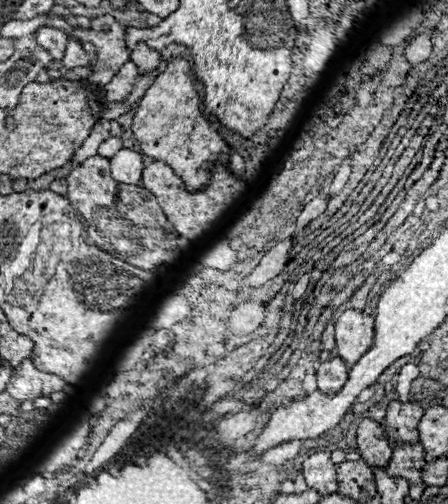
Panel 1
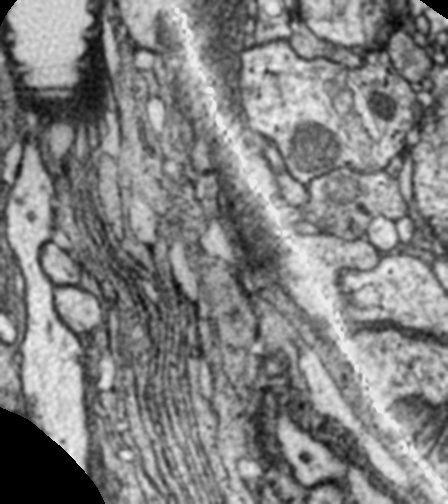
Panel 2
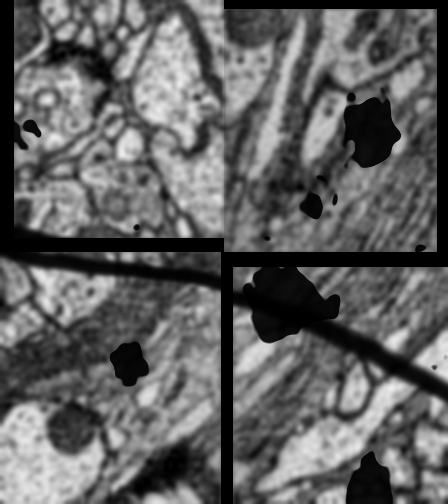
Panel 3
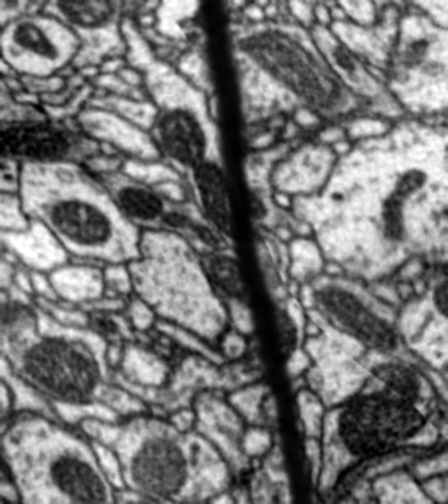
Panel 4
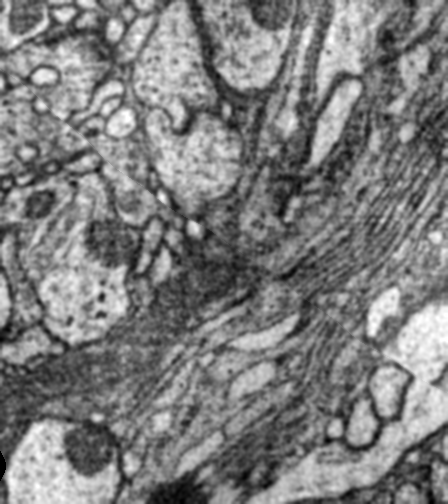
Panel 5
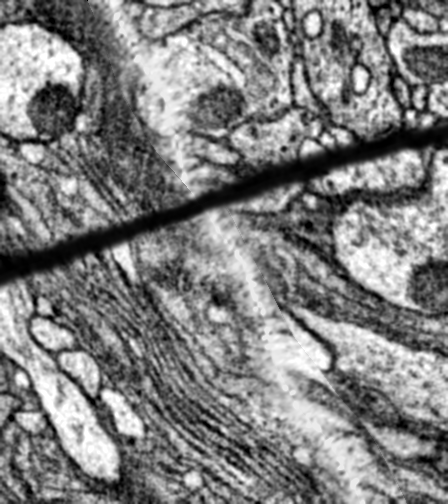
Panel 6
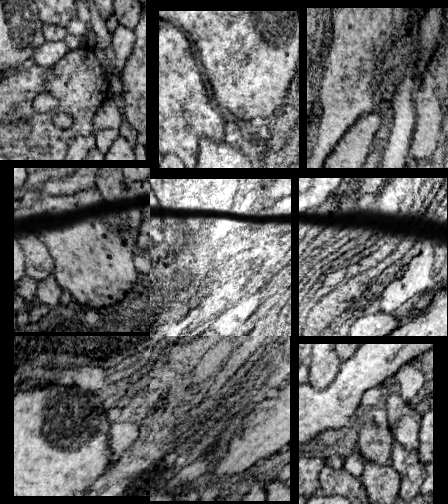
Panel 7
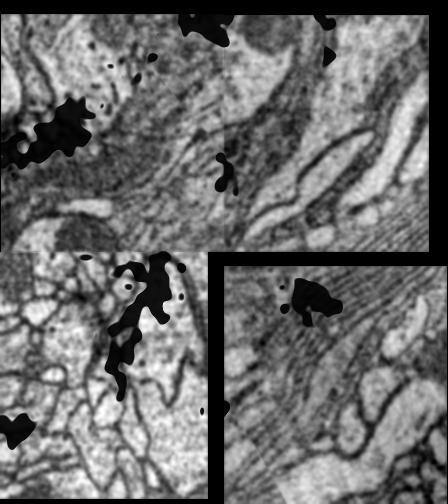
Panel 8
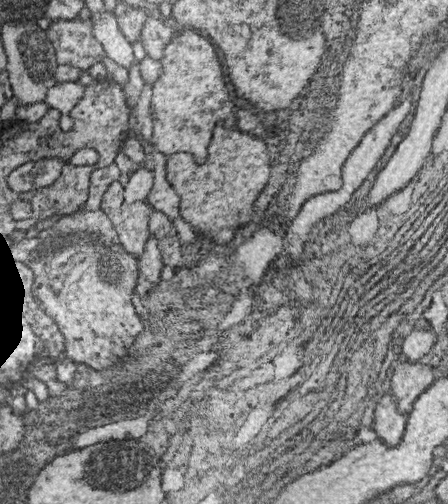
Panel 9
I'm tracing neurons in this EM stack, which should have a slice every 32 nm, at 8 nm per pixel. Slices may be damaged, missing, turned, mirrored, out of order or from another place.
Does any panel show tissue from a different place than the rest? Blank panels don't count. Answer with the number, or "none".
4

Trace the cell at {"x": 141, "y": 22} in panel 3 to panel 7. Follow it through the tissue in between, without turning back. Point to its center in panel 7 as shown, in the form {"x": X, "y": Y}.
{"x": 127, "y": 8}

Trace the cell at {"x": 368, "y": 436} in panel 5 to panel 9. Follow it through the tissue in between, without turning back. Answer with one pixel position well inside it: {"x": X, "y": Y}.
{"x": 389, "y": 423}

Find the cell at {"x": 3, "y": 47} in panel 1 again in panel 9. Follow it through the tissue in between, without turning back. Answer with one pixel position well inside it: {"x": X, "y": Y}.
{"x": 0, "y": 94}

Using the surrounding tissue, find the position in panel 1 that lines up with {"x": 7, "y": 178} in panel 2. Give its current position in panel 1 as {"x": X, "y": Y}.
{"x": 295, "y": 449}

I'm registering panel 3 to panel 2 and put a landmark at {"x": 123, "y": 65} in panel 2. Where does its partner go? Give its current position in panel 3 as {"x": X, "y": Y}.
{"x": 134, "y": 449}

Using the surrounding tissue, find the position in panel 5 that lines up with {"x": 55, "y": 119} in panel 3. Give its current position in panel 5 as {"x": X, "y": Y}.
{"x": 51, "y": 95}

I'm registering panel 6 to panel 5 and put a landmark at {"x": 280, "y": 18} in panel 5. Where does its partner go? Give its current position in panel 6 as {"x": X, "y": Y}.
{"x": 417, "y": 296}

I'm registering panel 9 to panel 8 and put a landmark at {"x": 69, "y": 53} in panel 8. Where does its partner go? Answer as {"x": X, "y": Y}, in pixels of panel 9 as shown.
{"x": 77, "y": 301}

